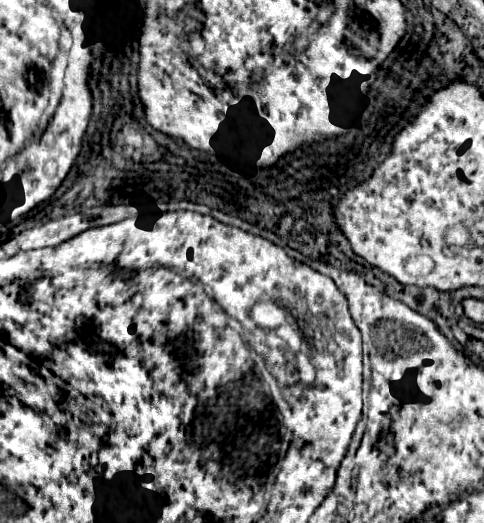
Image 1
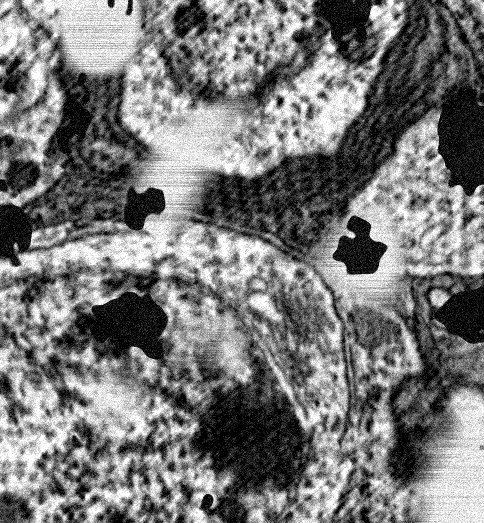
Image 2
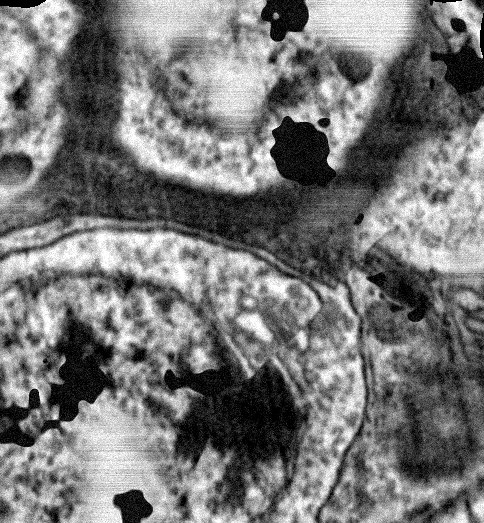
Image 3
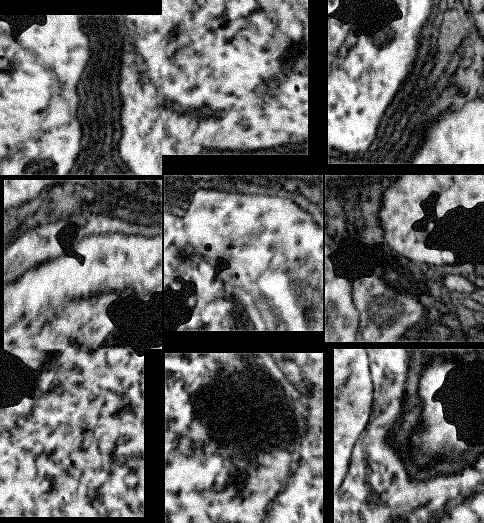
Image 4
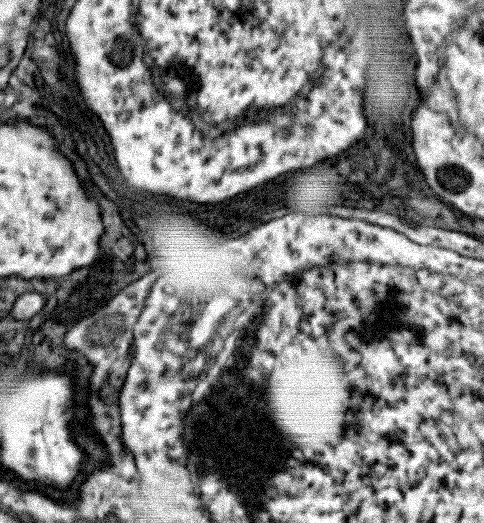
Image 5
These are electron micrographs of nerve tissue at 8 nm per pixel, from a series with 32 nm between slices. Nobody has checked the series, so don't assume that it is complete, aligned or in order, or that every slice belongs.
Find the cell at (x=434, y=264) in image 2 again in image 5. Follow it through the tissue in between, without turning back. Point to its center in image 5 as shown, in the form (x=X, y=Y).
(x=19, y=205)

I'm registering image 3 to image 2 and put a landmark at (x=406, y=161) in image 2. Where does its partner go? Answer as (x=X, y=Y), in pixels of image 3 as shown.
(x=404, y=179)

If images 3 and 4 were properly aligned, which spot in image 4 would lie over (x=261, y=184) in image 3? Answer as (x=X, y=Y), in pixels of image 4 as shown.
(x=280, y=134)

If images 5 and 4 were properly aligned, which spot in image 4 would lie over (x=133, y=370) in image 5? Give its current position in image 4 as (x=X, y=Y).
(x=362, y=361)

